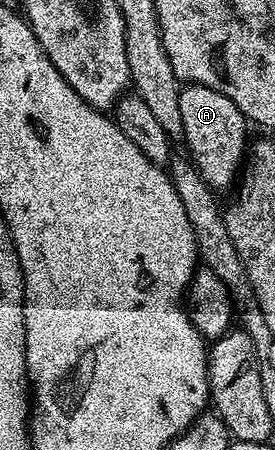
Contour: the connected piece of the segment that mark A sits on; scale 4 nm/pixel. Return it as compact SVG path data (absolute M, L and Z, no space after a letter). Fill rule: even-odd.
M186 85L179 96L179 113L183 116L184 145L189 145L187 151L201 178L214 191L222 192L238 181L247 157L249 134L245 131L247 119L223 92L206 86Z

